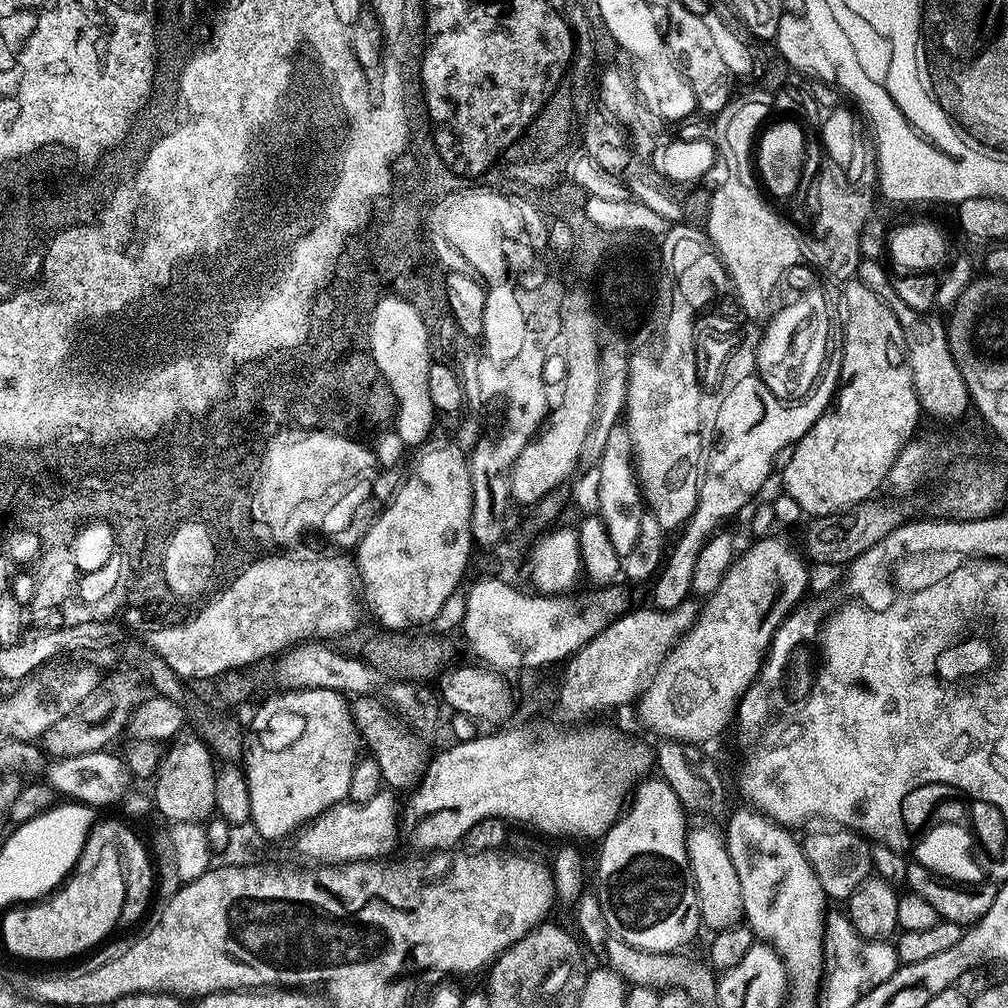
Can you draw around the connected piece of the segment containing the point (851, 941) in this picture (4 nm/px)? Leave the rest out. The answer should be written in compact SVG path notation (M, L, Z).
M829 911L826 916L823 936L823 955L834 965L828 974L828 984L840 996L848 996L848 1004L854 1005L859 999L886 982L898 967L896 949L884 940L867 940L855 932L843 911Z

